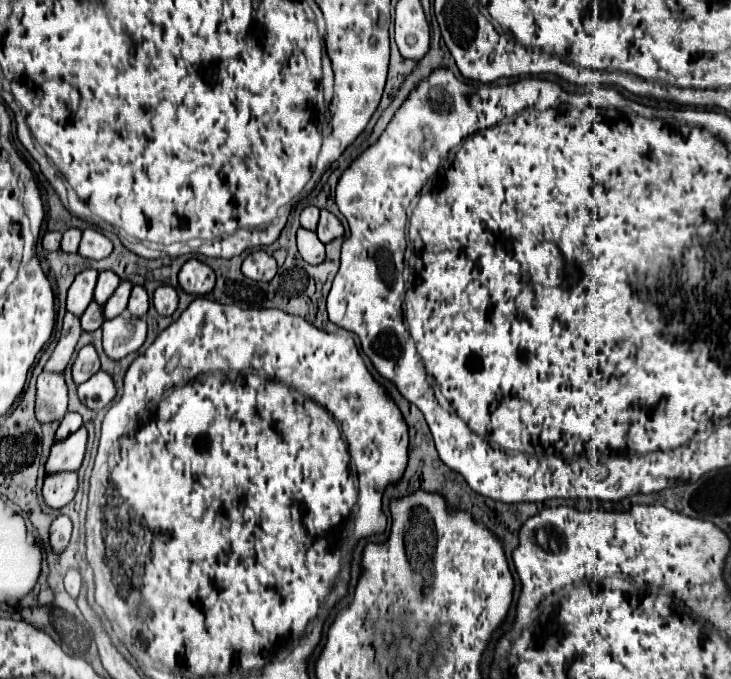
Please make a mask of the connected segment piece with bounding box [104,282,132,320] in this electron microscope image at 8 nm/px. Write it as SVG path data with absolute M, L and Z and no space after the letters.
M120 282L120 286L116 288L116 292L110 296L110 300L104 304L104 318L114 318L118 314L122 314L126 310L128 304L128 296L130 296L132 284L130 282Z

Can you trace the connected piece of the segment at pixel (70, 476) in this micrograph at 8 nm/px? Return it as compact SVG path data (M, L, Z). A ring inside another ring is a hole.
M58 472L58 474L50 474L44 480L42 498L48 508L60 510L74 498L76 490L78 490L76 472Z

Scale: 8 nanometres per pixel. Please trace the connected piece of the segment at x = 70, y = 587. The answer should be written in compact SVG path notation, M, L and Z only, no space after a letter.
M70 570L64 578L64 584L66 584L66 592L72 596L72 598L78 598L78 592L80 592L80 574L76 570Z

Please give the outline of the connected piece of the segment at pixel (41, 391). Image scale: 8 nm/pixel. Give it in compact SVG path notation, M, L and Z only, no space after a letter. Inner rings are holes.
M42 372L36 380L36 420L40 424L62 420L68 406L68 390L62 374Z

